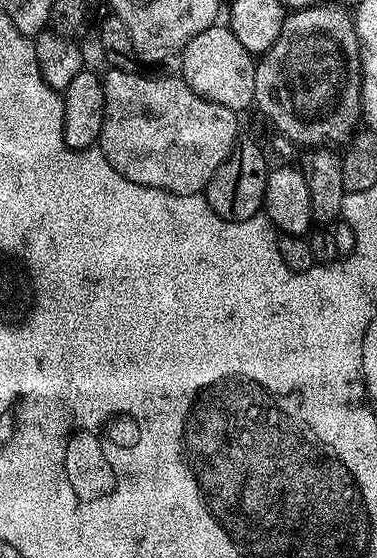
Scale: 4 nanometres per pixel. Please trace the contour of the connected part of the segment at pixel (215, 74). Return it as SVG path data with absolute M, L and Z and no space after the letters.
M215 23L211 27L207 27L207 31L199 31L199 35L195 35L195 39L191 39L191 43L187 43L187 47L182 49L180 54L181 77L191 87L191 91L195 91L202 99L211 103L219 103L234 111L242 111L241 109L254 104L257 61L254 54L249 53L247 47L243 47L243 43L239 43L239 39L235 39L228 24Z

